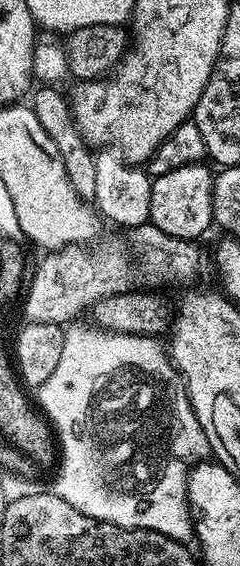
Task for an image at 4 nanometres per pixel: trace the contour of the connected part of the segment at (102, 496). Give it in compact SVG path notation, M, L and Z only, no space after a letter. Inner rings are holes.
M93 325L88 326L70 326L66 330L63 353L59 356L59 365L56 367L55 373L51 373L51 377L47 377L47 381L43 381L43 385L36 388L35 391L36 402L46 420L51 424L56 442L59 444L59 466L56 468L57 476L53 479L51 490L53 494L63 497L63 501L67 501L67 505L79 509L79 513L92 519L107 521L111 525L120 527L134 527L144 531L163 533L175 541L188 544L195 535L193 516L189 514L189 498L187 497L189 468L200 456L197 454L200 453L201 447L202 451L208 448L209 442L205 431L195 417L193 406L189 403L189 396L186 395L184 386L179 382L179 376L167 354L166 344L160 338L151 335L124 335L114 331L103 331Z

